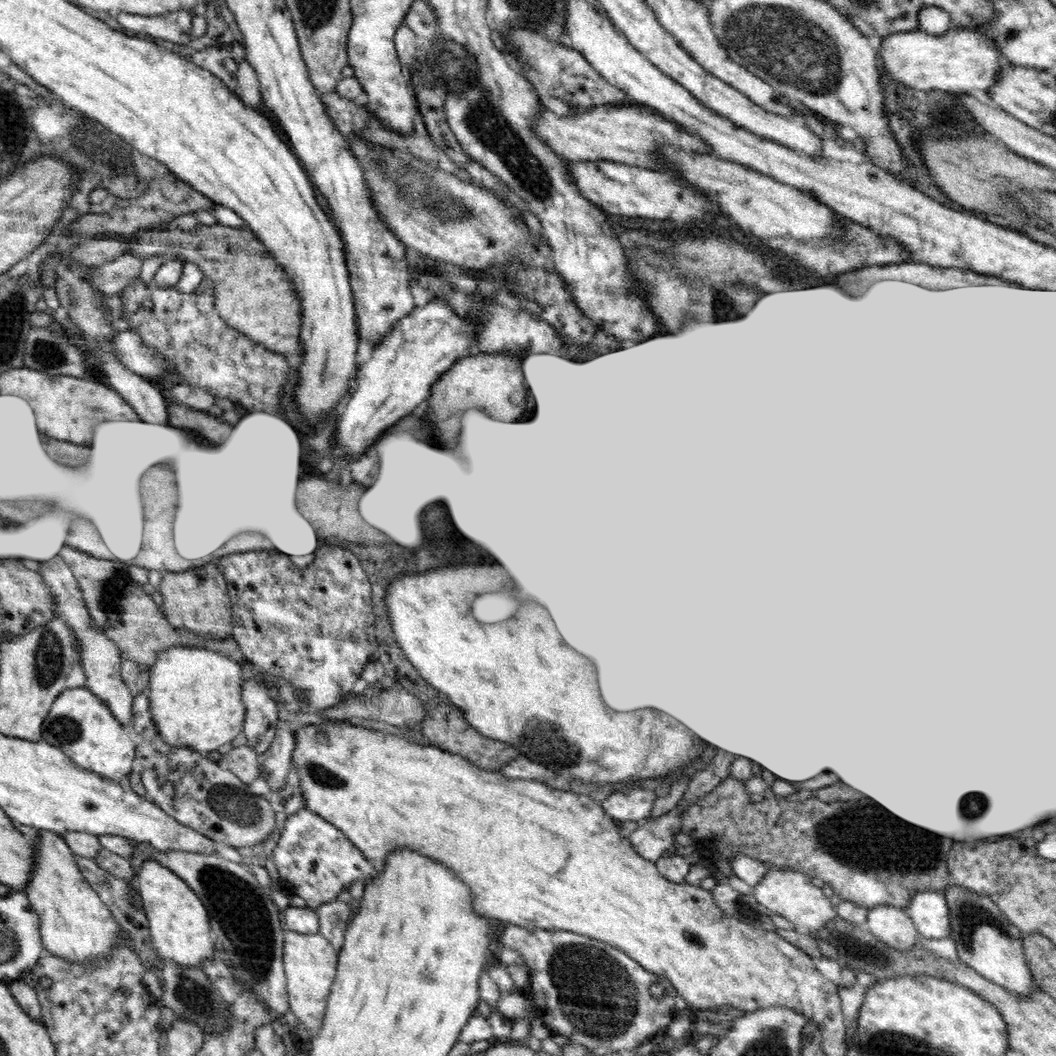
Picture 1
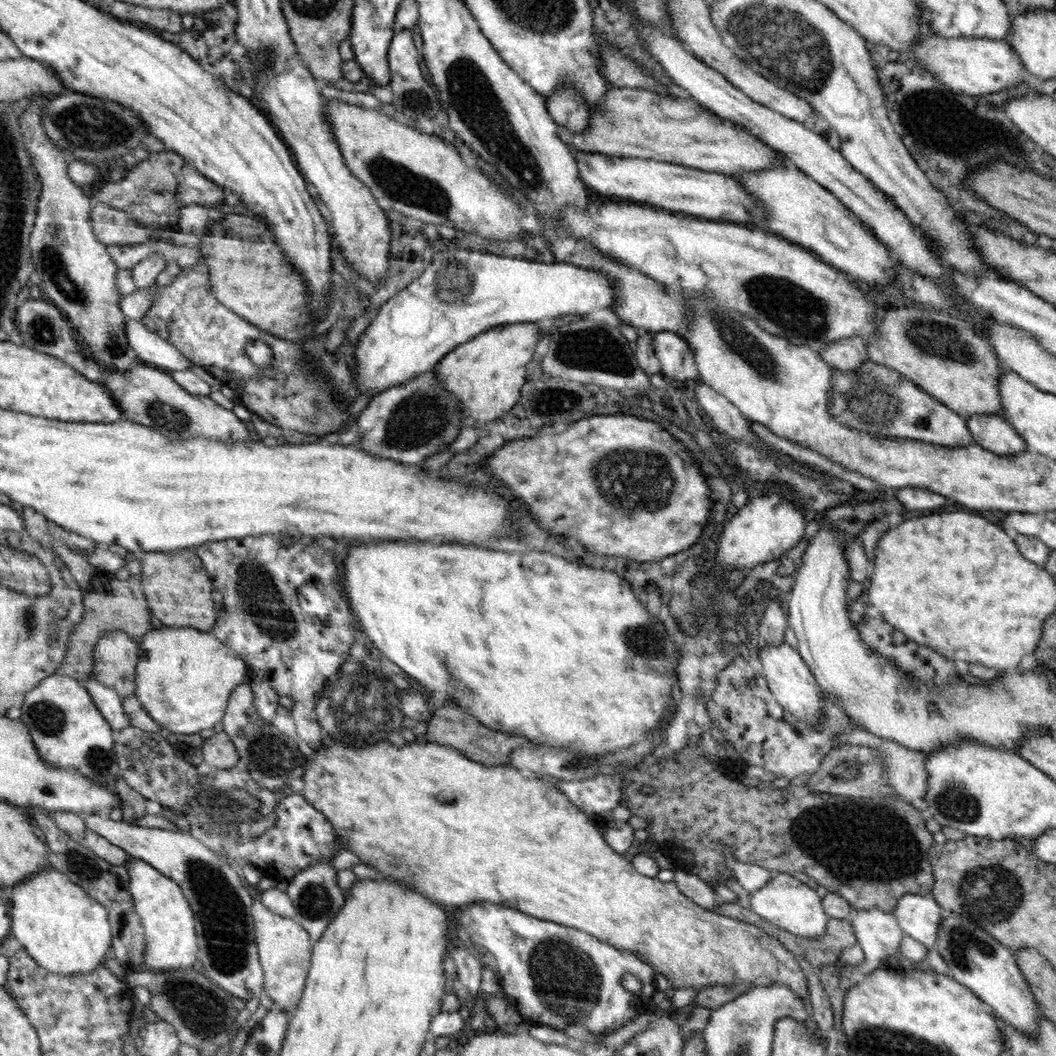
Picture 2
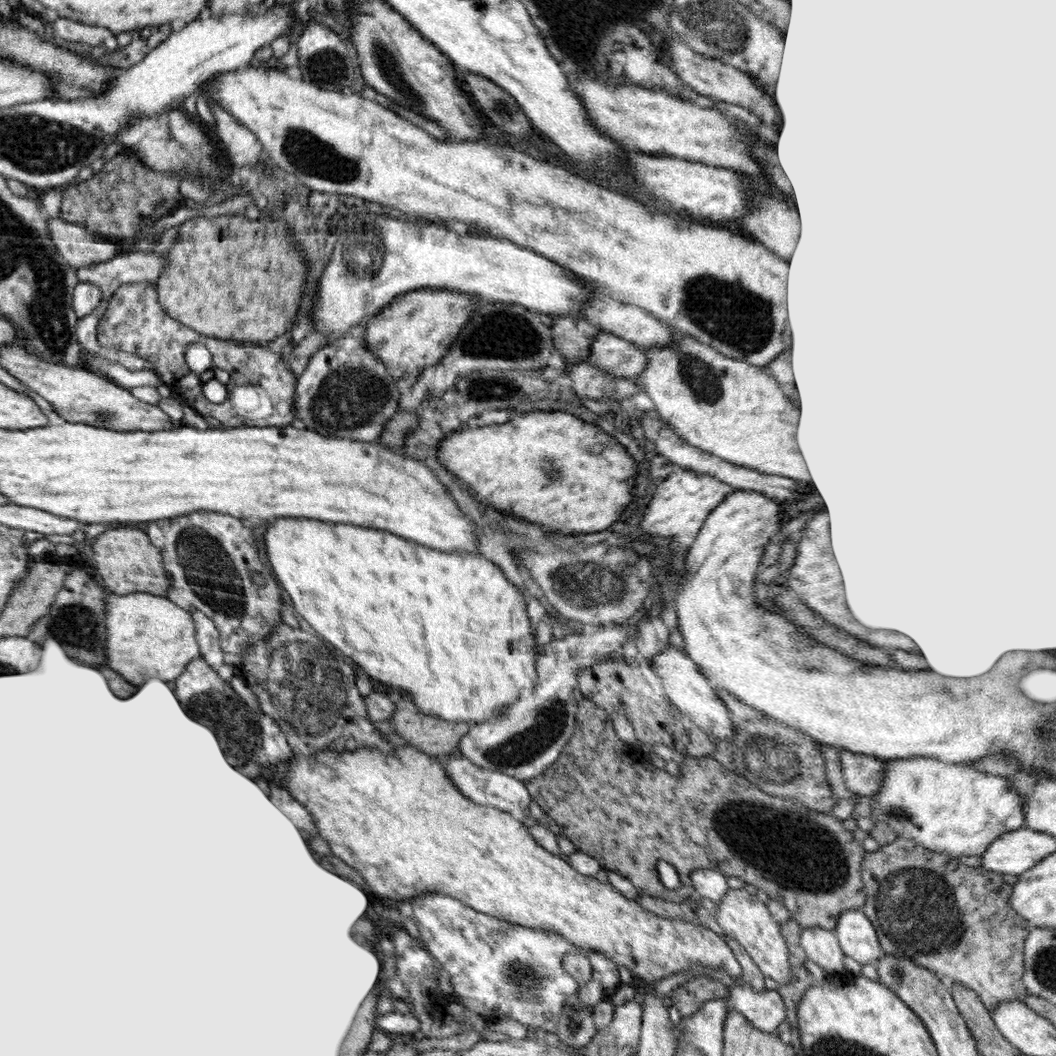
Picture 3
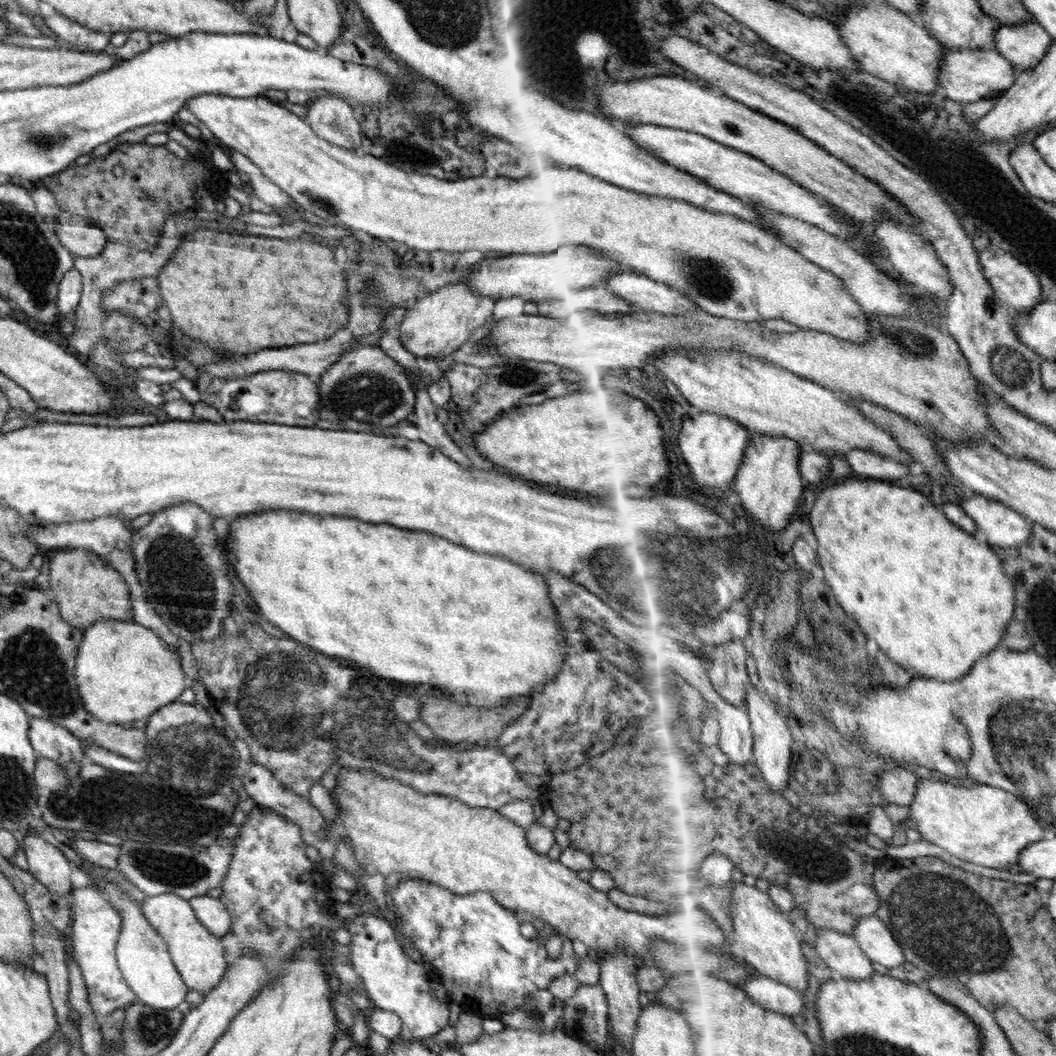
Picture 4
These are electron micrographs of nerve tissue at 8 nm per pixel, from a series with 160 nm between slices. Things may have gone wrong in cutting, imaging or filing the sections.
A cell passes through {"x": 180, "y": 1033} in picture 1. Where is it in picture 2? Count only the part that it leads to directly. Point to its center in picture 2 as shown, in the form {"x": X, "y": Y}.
{"x": 161, "y": 1041}

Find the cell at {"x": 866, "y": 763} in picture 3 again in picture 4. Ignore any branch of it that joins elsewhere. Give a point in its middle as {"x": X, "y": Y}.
{"x": 897, "y": 787}

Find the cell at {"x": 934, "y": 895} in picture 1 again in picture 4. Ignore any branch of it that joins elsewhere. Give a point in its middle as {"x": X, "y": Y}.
{"x": 876, "y": 941}

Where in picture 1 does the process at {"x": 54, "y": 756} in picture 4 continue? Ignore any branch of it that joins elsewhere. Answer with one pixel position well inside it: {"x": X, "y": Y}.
{"x": 102, "y": 661}

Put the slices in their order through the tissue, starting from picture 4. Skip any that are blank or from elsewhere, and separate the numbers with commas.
4, 3, 2, 1

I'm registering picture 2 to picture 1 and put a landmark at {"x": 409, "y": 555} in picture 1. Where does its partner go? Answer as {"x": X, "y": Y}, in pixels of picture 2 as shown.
{"x": 391, "y": 542}

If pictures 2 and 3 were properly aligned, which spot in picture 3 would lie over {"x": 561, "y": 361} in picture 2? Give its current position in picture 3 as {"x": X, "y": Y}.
{"x": 474, "y": 345}

